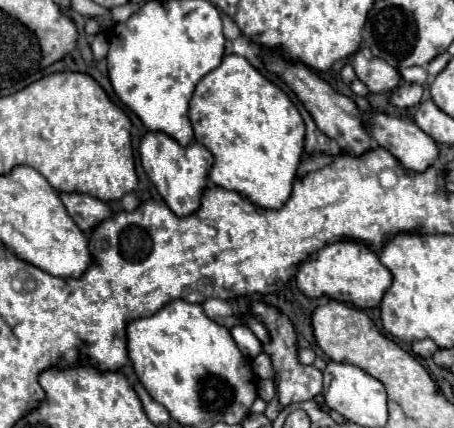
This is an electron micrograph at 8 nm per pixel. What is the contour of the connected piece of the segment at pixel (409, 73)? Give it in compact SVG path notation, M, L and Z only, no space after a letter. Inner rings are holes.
M411 66L411 68L401 68L399 70L401 72L401 78L405 80L405 82L413 82L413 84L427 84L427 80L429 80L429 74L425 72L425 68L421 68L421 66Z

